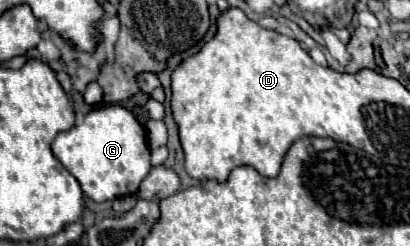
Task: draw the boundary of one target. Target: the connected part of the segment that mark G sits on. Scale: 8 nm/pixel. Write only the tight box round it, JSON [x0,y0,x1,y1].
[52,105,152,201]

